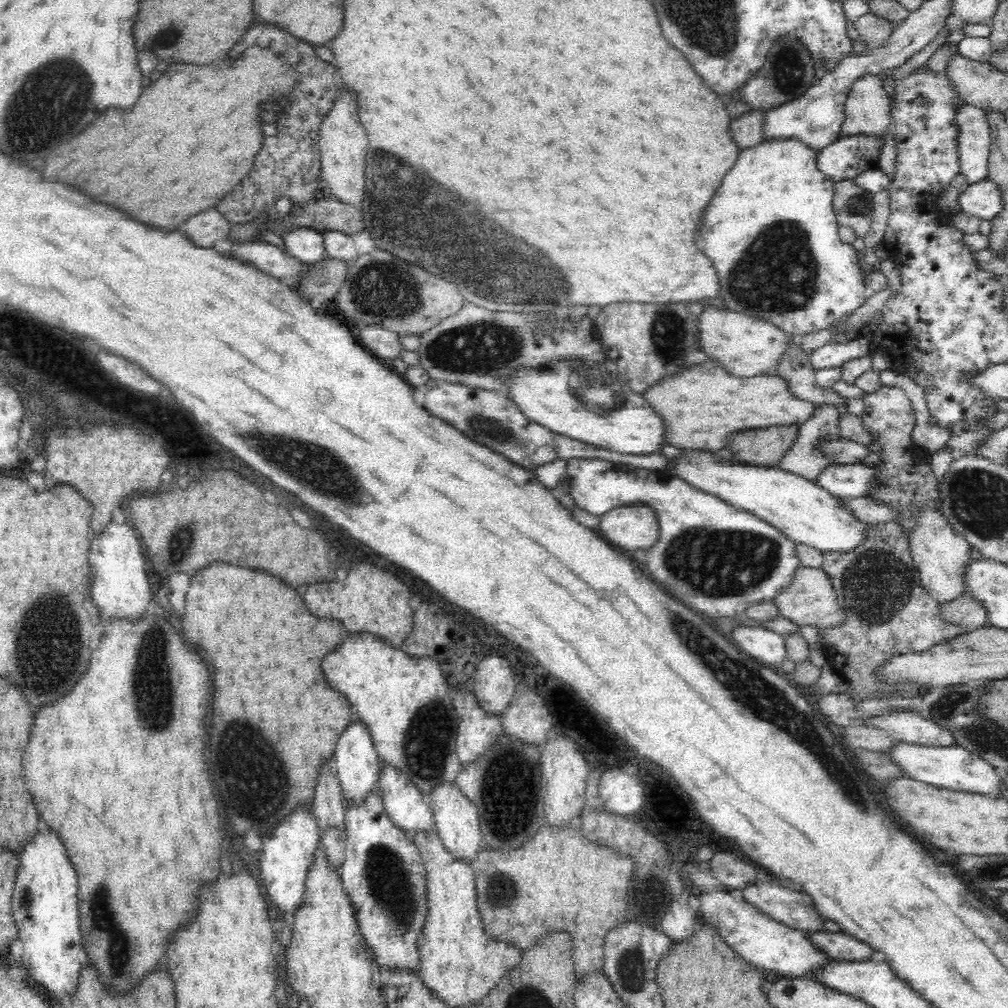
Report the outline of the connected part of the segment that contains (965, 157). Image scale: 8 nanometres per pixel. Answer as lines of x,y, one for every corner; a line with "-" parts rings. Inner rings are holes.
964,105
957,110
959,163
968,184
987,178
991,145
991,128
986,112
976,105

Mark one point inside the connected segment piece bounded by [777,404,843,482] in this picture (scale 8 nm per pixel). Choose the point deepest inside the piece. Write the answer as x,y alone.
806,458

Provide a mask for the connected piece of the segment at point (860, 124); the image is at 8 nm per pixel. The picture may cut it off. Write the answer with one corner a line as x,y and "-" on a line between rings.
866,74
848,93
841,136
883,136
888,130
889,117
890,100
884,90
882,75

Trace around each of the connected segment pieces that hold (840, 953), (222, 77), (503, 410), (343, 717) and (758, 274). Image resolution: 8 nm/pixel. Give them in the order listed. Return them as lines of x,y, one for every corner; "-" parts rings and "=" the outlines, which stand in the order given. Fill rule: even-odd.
814,932
808,934
812,944
830,958
844,962
870,960
872,948
846,933
=
252,46
234,62
208,66
172,64
168,76
160,76
144,88
136,108
126,112
118,108
104,110
100,118
78,134
78,138
70,140
66,154
62,148
50,152
42,170
44,178
68,178
60,182
72,184
96,200
112,204
132,218
156,228
181,228
180,224
190,216
216,206
216,202
230,194
250,172
264,142
260,118
260,112
264,112
262,106
291,93
299,83
294,68
276,54
270,48
=
432,378
425,384
428,391
424,394
424,409
434,417
446,421
456,430
470,437
470,440
483,444
492,451
504,455
514,465
535,472
542,465
563,459
566,462
572,458
601,459
610,463
626,464
631,468
648,469
663,473
664,470
674,468
674,460
666,455
652,454
650,456
632,456
617,454
596,448
592,444
584,444
580,440
574,440
569,436
558,435
548,428
534,423
520,411
520,407
511,399
492,391
486,391
478,387
466,384
446,383
-
566,438
566,442
564,442
=
224,562
204,566
190,578
190,592
186,594
185,604
184,636
190,644
196,644
196,648
206,652
214,668
209,754
214,784
234,830
242,834
254,828
263,838
298,804
303,802
313,806
318,768
333,758
336,741
352,720
352,706
345,694
326,682
320,668
322,658
349,632
342,622
331,616
322,616
322,622
304,606
296,606
304,604
302,598
276,576
=
764,140
752,148
741,149
736,164
724,175
720,190
714,193
714,198
708,206
708,212
704,214
704,226
698,232
697,244
699,249
711,259
714,268
718,270
720,278
720,298
726,302
728,310
732,312
744,312
754,314
769,320
772,324
783,328
788,334
801,337
805,334
822,330
832,324
834,320
846,318
848,314
854,313
864,304
870,292
865,286
865,279
858,265
857,250
852,245
844,243
839,237
839,224
833,209
833,196
836,183
829,176
819,171
817,167
817,152
810,148
805,142
799,140

